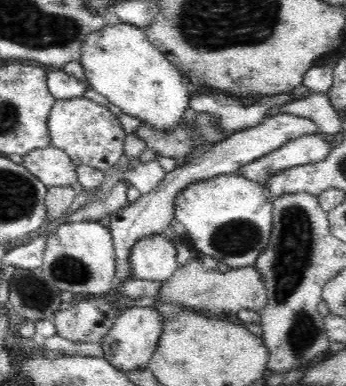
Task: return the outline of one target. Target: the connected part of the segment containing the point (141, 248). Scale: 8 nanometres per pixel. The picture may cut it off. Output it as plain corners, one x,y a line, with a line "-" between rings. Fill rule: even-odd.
167,233
140,238
132,246
130,263
133,279
166,281
177,266
177,250

